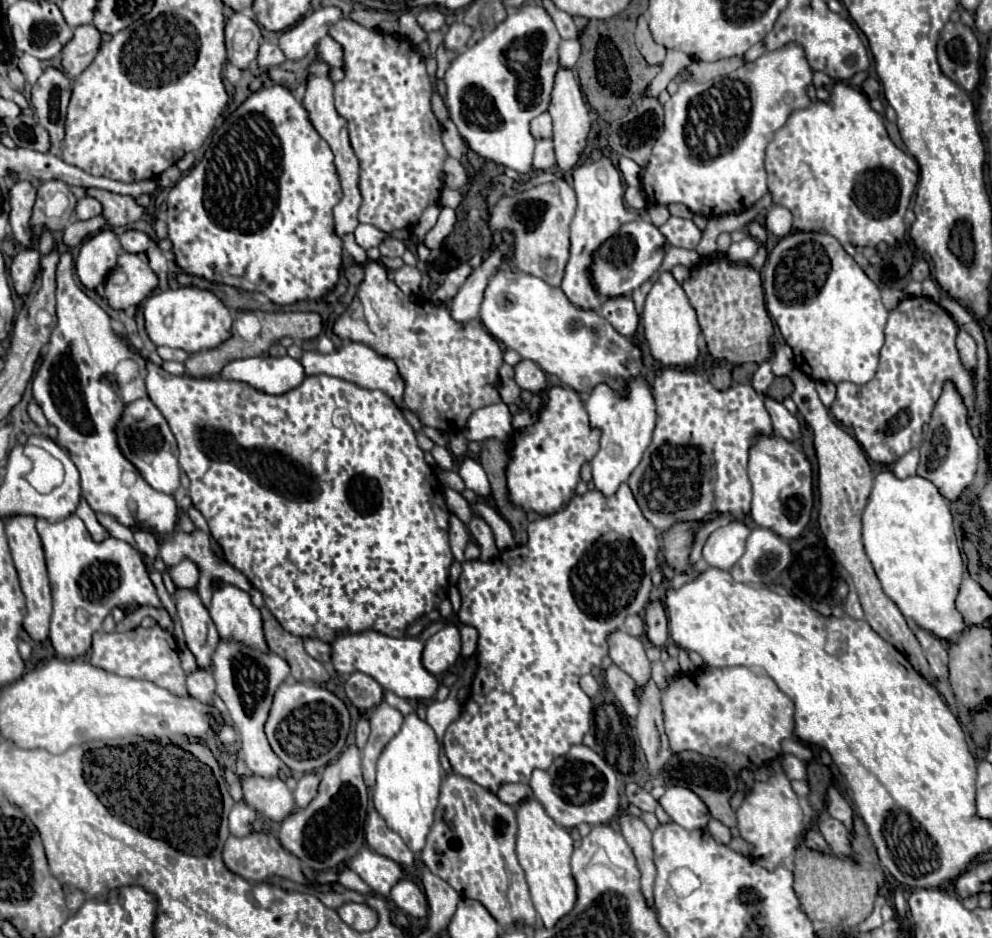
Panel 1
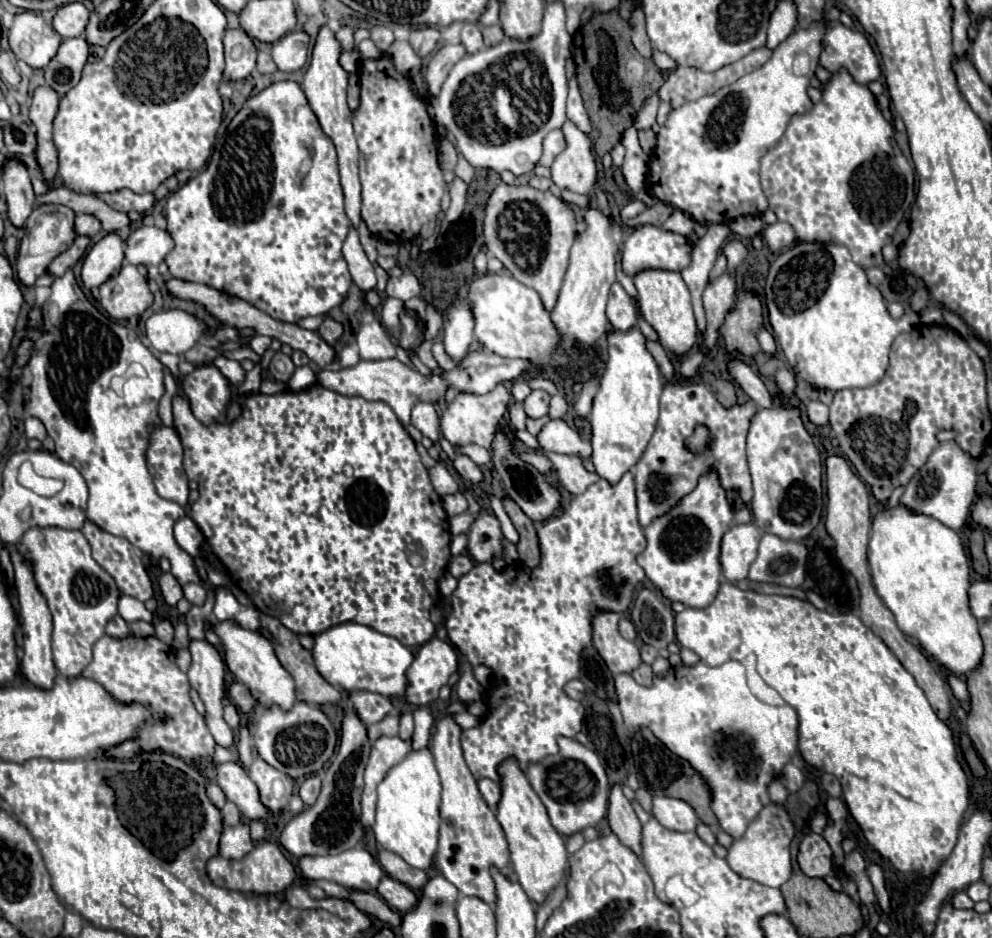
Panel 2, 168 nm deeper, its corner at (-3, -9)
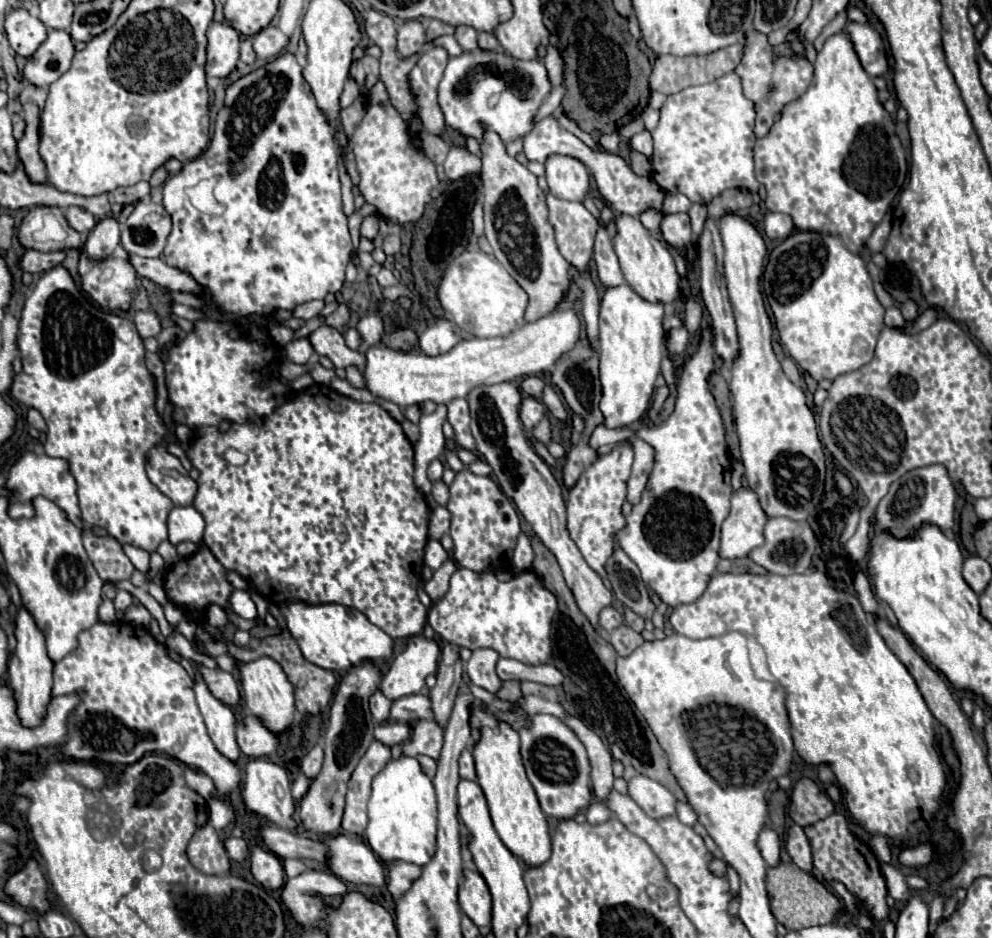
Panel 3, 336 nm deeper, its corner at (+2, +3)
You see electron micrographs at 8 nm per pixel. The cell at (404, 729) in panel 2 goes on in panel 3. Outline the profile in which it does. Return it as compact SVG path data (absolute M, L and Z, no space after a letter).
M383 722L375 728L375 738L387 746L407 740L411 734L411 726L405 722Z

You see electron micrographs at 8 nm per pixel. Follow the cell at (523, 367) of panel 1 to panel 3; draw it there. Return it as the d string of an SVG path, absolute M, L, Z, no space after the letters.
M525 396L521 400L521 406L519 406L519 416L521 416L521 422L527 430L531 430L541 418L543 418L543 412L545 412L545 404L541 400L535 400L531 396Z

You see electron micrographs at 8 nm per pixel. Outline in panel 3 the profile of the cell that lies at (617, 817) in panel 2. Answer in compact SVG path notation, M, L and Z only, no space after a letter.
M571 716L565 722L579 736L579 740L587 748L587 754L589 754L589 760L591 760L591 766L593 766L591 780L593 780L595 798L601 804L607 804L607 798L609 798L609 794L613 790L613 758L611 758L611 750L581 720Z

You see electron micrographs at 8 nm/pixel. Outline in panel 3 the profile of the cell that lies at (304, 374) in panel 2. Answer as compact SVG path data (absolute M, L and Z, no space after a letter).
M303 338L303 340L293 340L289 342L285 348L287 348L287 358L295 364L307 364L309 358L313 358L313 350L309 352L309 340Z

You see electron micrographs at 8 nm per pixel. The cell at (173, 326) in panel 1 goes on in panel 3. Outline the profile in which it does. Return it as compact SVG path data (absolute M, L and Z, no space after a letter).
M139 310L135 314L135 326L141 338L151 338L157 336L163 328L161 328L161 320L153 310Z

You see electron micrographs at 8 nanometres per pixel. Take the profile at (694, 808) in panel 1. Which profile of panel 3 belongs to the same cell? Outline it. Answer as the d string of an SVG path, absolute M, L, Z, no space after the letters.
M635 776L629 780L629 796L645 810L651 818L665 818L675 816L675 796L663 784L647 778L647 776Z

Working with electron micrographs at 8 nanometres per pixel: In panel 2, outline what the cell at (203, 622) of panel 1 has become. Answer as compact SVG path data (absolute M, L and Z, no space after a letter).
M192 640L190 652L192 652L192 666L188 670L188 678L190 678L190 686L198 692L198 696L202 698L202 702L206 706L206 726L212 732L218 746L232 750L234 748L234 730L222 718L222 708L224 708L224 704L222 704L222 696L224 696L224 662L222 662L222 656L206 640Z

